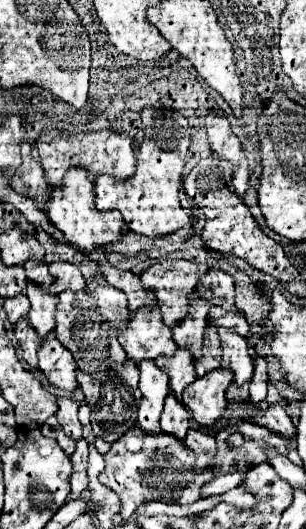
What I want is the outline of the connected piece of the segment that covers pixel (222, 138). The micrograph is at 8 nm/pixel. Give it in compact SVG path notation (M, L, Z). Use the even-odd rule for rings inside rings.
M208 113L206 115L206 131L208 131L208 141L212 145L212 151L220 159L228 159L234 165L234 179L232 185L240 197L244 197L248 189L248 163L246 155L242 151L242 145L238 137L232 133L230 123L226 115L218 113Z

